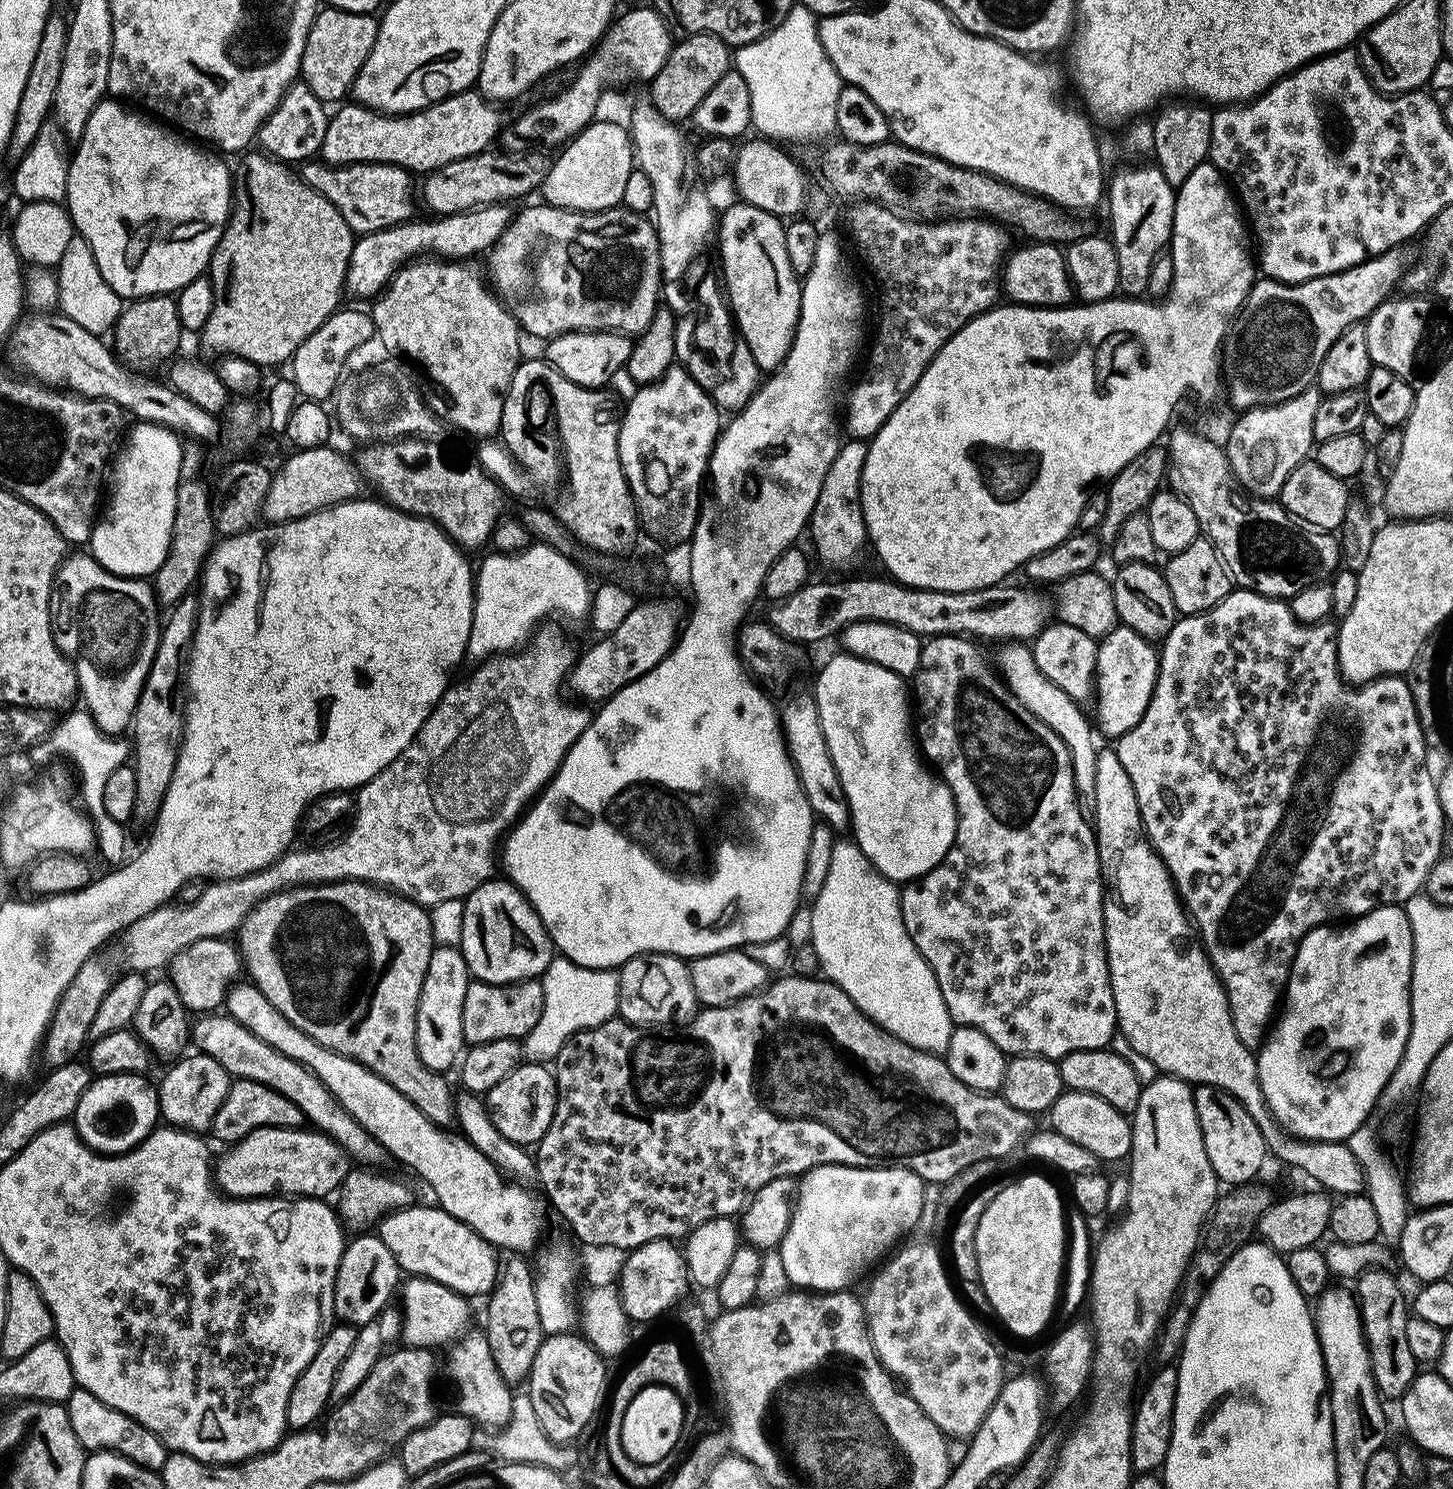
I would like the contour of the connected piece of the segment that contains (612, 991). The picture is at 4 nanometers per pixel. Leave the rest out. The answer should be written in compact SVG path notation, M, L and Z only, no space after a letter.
M563 954L553 955L550 966L542 977L544 985L544 1009L542 1018L534 1030L530 1030L522 1040L525 1057L537 1061L554 1058L562 1046L576 1032L583 1028L593 1028L613 1019L620 1006L620 977L615 971L603 968L587 968L576 964Z

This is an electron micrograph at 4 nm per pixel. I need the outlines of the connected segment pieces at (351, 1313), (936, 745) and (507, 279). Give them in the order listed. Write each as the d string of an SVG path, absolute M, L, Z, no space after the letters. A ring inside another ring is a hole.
M356 1234L347 1241L338 1266L334 1282L334 1306L332 1312L337 1321L353 1326L363 1326L373 1320L383 1308L389 1307L388 1300L397 1295L402 1284L402 1273L390 1246L376 1234ZM372 1235L372 1236L368 1236Z
M940 635L925 639L920 650L920 665L914 677L914 712L920 715L920 721L917 724L915 721L914 732L927 763L934 766L940 779L952 791L956 803L956 837L946 858L942 858L934 870L900 888L902 922L942 990L953 1025L982 1030L982 1034L986 1034L986 1038L990 1038L990 1042L994 1042L994 1046L1001 1048L1009 1057L1045 1056L1047 1060L1059 1062L1066 1054L1074 1054L1078 1050L1108 1048L1118 1032L1108 973L1108 951L1104 945L1106 885L1104 873L1100 871L1100 845L1089 817L1088 820L1084 817L1085 809L1074 786L1072 755L1062 738L1058 738L1046 722L1030 714L1030 710L1014 698L1007 684L994 671L989 657L987 660L971 643L975 644L963 635Z
M537 202L529 208L517 211L511 222L506 226L504 233L498 238L498 242L487 253L488 268L486 276L490 281L504 307L511 312L517 324L525 333L537 336L541 342L547 342L556 336L567 332L618 332L621 336L637 337L650 326L657 308L662 304L662 273L660 270L660 243L656 233L656 225L647 215L634 211L632 208L617 206L607 208L601 212L575 212L569 208L556 208L553 204Z

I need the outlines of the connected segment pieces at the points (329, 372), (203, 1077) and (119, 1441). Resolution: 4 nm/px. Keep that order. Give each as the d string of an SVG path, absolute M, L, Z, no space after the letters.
M341 307L332 313L330 318L292 356L290 361L290 379L296 384L299 395L305 400L327 401L332 393L336 391L336 385L340 383L344 363L348 360L348 355L355 348L360 348L368 339L373 339L374 329L372 327L372 317L367 311L359 312L356 308Z
M203 1054L195 1055L181 1055L175 1061L177 1064L161 1078L160 1084L158 1083L158 1103L160 1116L168 1119L165 1121L171 1127L204 1134L211 1129L214 1114L218 1114L226 1098L230 1087L230 1077L227 1070L218 1066L218 1062L214 1062L214 1058Z
M79 1386L73 1388L67 1398L66 1407L70 1414L70 1426L74 1426L74 1434L78 1434L78 1442L89 1453L117 1452L138 1462L144 1468L153 1470L158 1470L166 1462L170 1450L158 1438L158 1434L134 1422L134 1418L106 1406L106 1402L94 1398L90 1390Z

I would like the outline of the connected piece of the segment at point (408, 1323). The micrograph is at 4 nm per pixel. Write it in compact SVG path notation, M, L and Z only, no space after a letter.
M408 1276L398 1292L400 1318L400 1340L410 1348L436 1350L439 1344L451 1345L469 1331L469 1297L459 1296L454 1290L442 1286L425 1276Z

